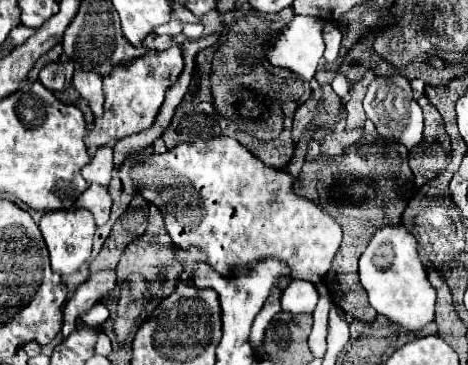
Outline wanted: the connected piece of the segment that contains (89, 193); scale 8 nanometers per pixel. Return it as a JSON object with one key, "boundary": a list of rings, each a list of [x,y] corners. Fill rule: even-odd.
{"boundary":[[[90,184],[90,186],[80,194],[80,198],[76,200],[76,206],[90,210],[90,212],[94,214],[96,226],[104,226],[104,224],[108,222],[108,218],[110,218],[112,198],[110,198],[106,186]]]}

